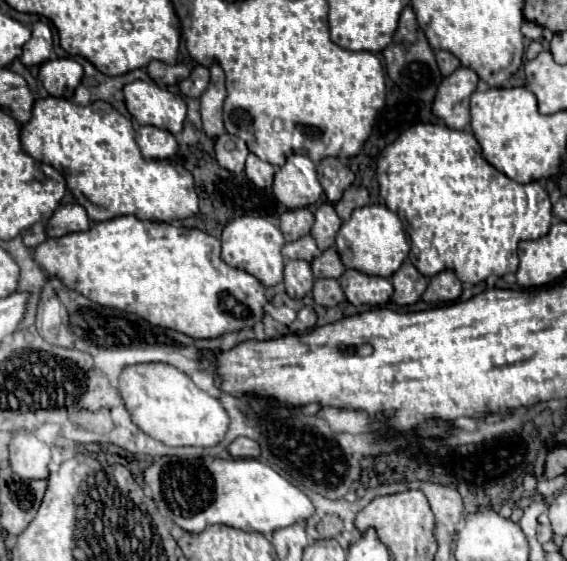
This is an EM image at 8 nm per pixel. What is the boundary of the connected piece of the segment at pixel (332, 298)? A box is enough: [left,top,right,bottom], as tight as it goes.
[312,279,344,307]

